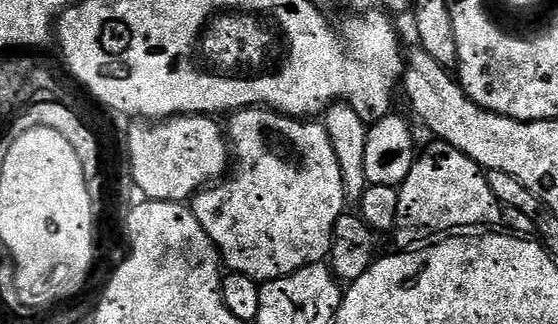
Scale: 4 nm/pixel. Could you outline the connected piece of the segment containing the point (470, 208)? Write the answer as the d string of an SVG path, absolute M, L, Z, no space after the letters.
M434 142L430 152L434 156L419 155L415 159L408 178L398 188L400 206L392 233L397 247L414 250L443 234L482 234L501 229L504 208L492 194L482 167L462 152L454 151L451 144Z

